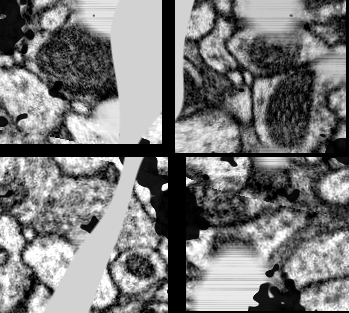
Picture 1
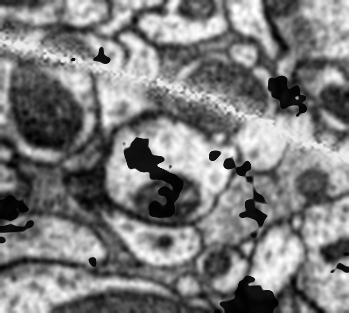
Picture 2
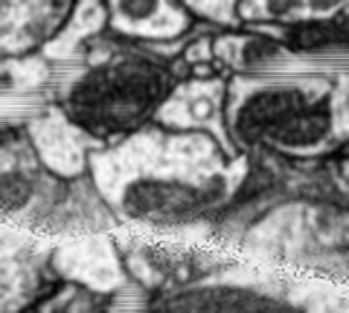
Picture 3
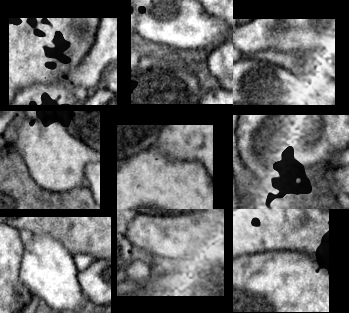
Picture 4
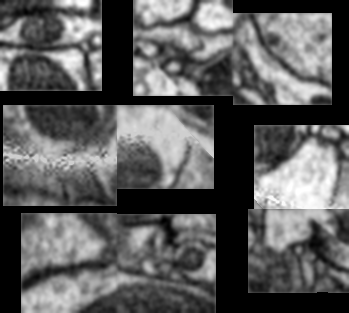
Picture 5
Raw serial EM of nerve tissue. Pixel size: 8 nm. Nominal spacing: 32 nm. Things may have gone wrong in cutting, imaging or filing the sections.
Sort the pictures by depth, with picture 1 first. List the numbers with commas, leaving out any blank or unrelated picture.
1, 2, 4, 3, 5

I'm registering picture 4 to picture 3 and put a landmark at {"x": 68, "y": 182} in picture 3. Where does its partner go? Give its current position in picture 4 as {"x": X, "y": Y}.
{"x": 62, "y": 195}

